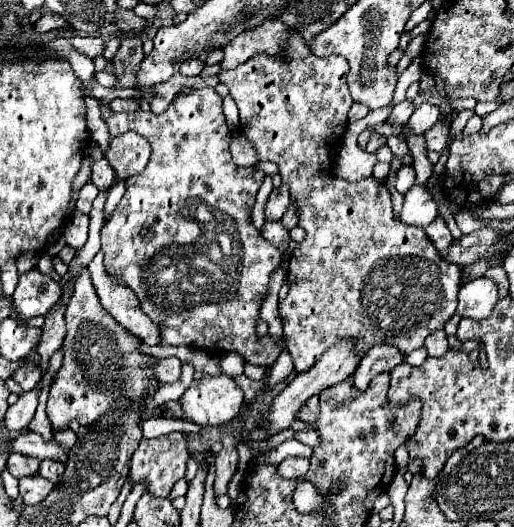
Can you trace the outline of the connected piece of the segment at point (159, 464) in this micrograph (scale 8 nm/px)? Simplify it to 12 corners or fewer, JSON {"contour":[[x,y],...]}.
{"contour":[[183,433],[145,439],[127,477],[145,493],[169,497],[185,475]]}

